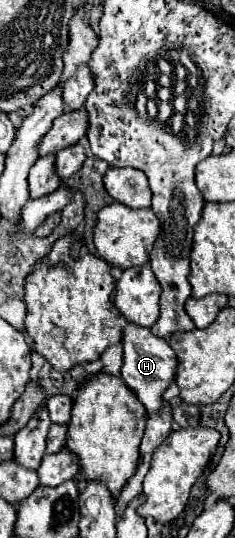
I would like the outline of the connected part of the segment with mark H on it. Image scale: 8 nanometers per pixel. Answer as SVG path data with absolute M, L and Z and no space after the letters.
M127 324L123 328L123 366L121 366L121 378L123 382L137 394L137 398L143 402L149 414L159 412L165 406L165 390L175 382L175 372L179 366L179 360L173 352L173 348L167 344L167 340L161 340L151 334L149 328Z

